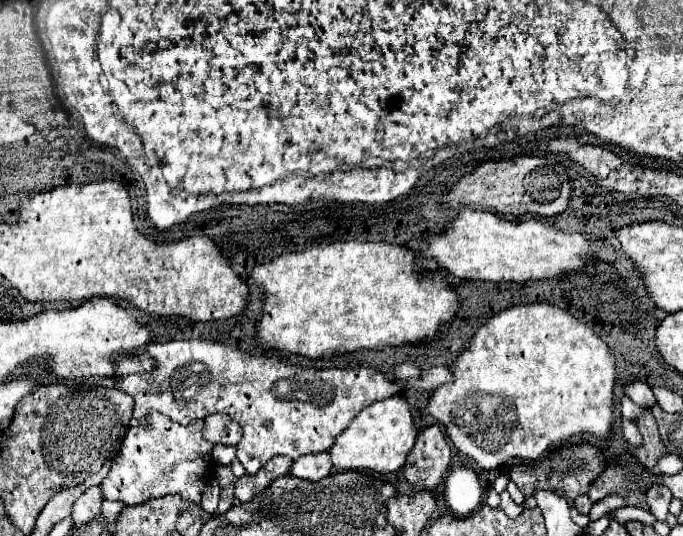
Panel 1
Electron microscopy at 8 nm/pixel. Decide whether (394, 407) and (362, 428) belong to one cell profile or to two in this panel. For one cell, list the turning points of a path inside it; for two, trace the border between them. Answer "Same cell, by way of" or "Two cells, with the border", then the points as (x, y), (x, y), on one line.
Same cell, by way of (373, 424)

